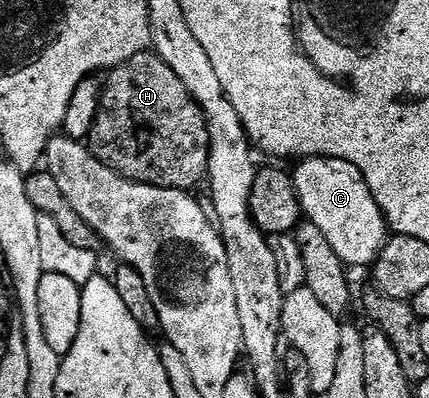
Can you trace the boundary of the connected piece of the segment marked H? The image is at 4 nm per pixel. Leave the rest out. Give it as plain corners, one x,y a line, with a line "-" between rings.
153,50
138,52
132,58
128,58
128,62
124,62
119,68
109,69
107,80
104,80
102,89
102,101
98,107
96,114
96,122
92,126
88,137
88,147
93,152
96,159
104,162
114,172
119,172
124,178
134,180
138,184
147,184
148,186
156,186
157,188
181,188
183,190
194,190
198,183
207,179
210,171
210,135
208,134
208,126
204,114
200,110
200,106
194,101
193,94
184,86
184,82
180,82
180,78
176,76
176,70
172,70
172,66
168,66
168,62
164,62

